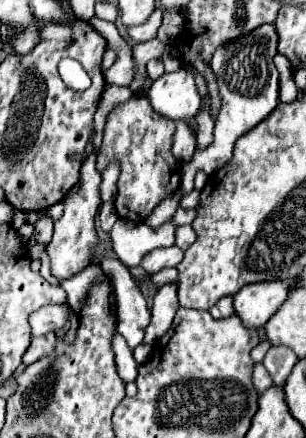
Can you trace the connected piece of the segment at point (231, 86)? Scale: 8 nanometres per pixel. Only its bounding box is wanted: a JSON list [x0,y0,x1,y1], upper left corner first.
[180,24,278,196]

